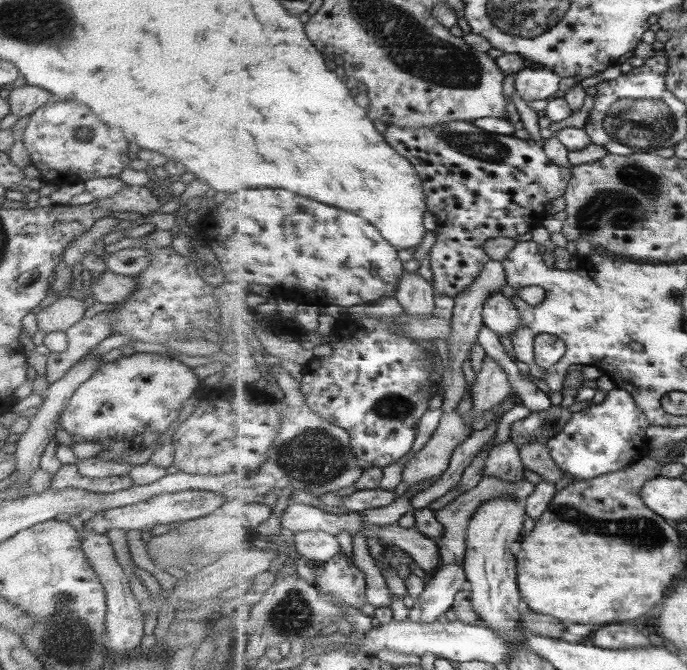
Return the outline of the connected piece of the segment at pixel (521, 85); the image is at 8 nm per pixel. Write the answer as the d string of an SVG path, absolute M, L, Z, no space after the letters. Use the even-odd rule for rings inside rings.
M537 66L526 67L515 75L516 89L526 102L556 98L564 91L563 79L550 68Z

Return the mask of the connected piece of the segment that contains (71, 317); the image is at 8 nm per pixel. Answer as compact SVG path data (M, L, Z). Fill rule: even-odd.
M64 296L37 310L37 328L44 332L64 331L85 316L84 298Z

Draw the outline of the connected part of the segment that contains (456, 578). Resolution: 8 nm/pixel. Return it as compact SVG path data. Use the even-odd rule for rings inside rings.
M464 563L443 564L425 585L423 593L411 608L410 619L414 622L431 623L440 620L456 604L456 597L469 580Z

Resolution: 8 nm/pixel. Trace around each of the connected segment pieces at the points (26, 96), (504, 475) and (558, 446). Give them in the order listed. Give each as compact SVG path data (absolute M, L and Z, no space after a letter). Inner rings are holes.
M32 85L14 87L9 95L11 114L17 118L31 116L38 108L53 101L53 94Z
M508 441L490 449L484 476L496 476L504 482L518 483L525 480L525 469L518 444Z
M615 386L603 403L578 411L566 428L547 445L564 472L575 480L591 480L624 470L652 454L648 428L652 421L628 390Z

